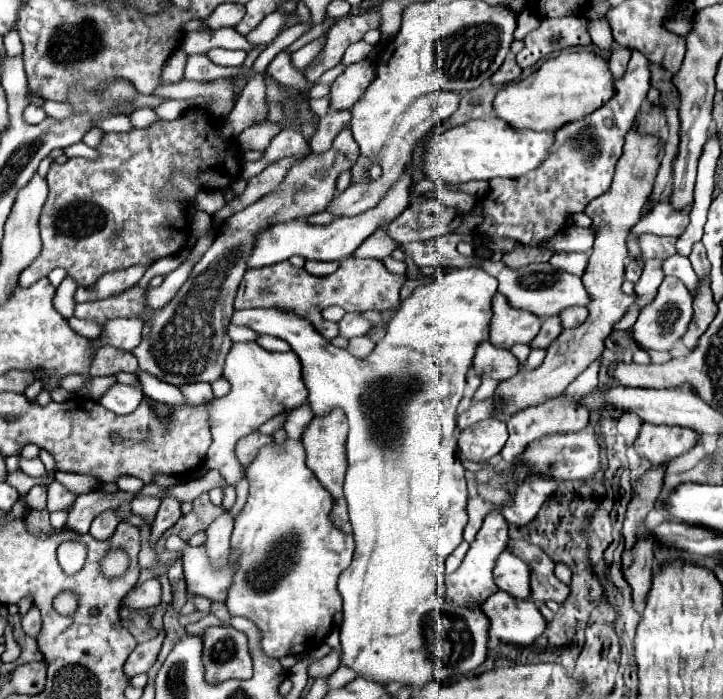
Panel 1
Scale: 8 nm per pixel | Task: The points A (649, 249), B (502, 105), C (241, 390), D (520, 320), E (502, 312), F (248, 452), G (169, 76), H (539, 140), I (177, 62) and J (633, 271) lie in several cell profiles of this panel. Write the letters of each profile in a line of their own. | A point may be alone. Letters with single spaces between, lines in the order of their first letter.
A
B
C
D E
F
G I
H
J

